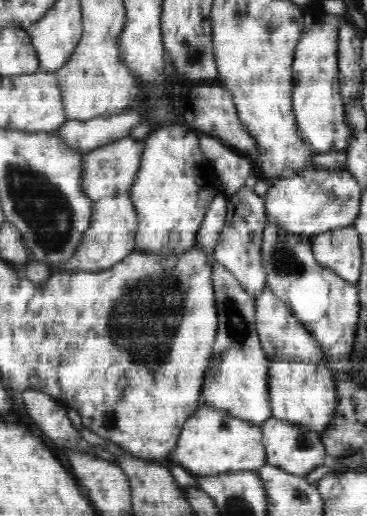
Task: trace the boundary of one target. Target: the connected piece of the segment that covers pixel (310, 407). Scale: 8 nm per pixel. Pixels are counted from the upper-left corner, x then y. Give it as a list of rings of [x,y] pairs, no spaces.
[[[295,360],[271,361],[268,373],[268,400],[272,416],[276,419],[305,426],[319,434],[324,433],[334,421],[334,409],[338,405],[338,389],[335,374],[328,364],[308,364]]]

